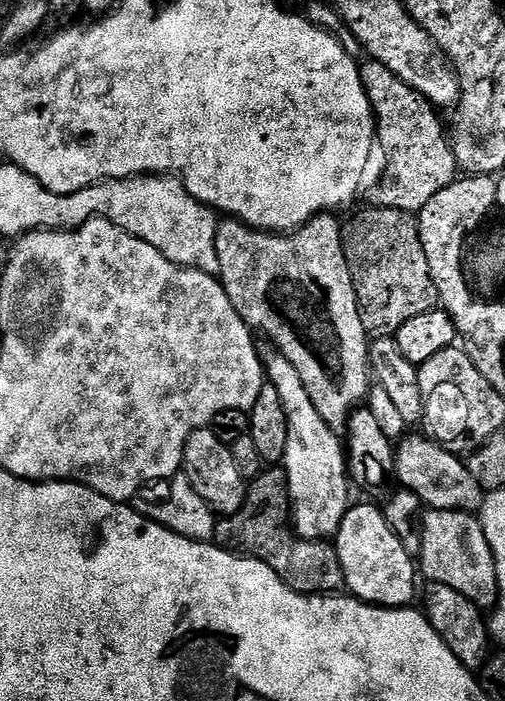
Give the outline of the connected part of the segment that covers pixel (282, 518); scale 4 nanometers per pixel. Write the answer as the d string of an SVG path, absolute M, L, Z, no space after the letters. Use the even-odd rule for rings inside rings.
M272 466L261 472L255 480L247 485L246 500L249 505L260 503L260 509L244 524L244 544L249 548L247 551L255 559L263 560L265 564L271 566L287 588L292 588L303 596L318 596L321 594L336 594L345 587L344 571L336 553L335 543L328 540L301 540L294 538L293 529L290 527L288 475L284 473L283 467Z

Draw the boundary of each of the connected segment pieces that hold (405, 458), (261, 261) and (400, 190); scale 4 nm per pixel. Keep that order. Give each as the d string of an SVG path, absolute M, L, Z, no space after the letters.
M410 436L401 439L396 448L395 479L401 480L407 491L418 494L421 505L429 509L479 513L485 504L486 493L478 478L470 474L467 463L457 453L446 451L431 438Z
M321 214L287 234L261 232L240 220L224 218L217 223L214 246L218 249L218 279L226 290L226 298L230 298L230 306L238 310L253 333L261 332L267 343L298 370L310 402L314 402L314 408L333 432L340 434L347 429L353 412L367 401L374 376L368 362L370 337L359 318L358 298L343 253L342 224L336 218Z
M365 63L360 77L376 116L378 148L384 151L384 160L388 163L384 168L384 181L372 192L371 203L377 208L397 208L419 214L438 190L446 190L446 186L458 179L446 124L440 121L441 113L425 96L406 86L406 82L402 82L398 74L386 70L386 66Z

